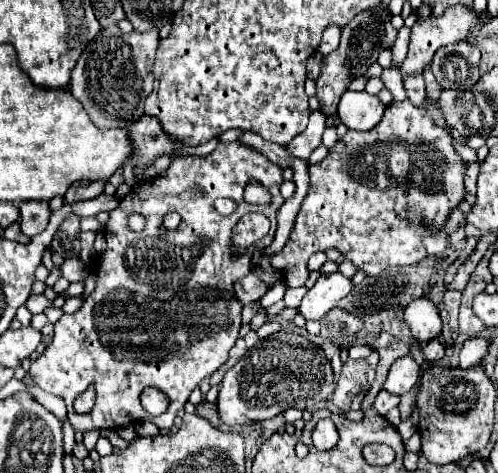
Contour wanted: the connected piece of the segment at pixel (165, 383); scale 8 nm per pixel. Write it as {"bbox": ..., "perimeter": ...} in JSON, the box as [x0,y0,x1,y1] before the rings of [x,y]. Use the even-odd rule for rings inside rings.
{"bbox":[29,142,285,432],"perimeter":[[[219,142],[219,146],[211,154],[183,156],[179,162],[173,162],[163,176],[133,186],[133,190],[119,202],[119,206],[111,210],[111,218],[105,224],[107,250],[103,252],[103,256],[97,256],[93,264],[97,274],[95,290],[89,294],[89,298],[81,304],[77,312],[65,314],[61,316],[61,320],[55,322],[53,342],[39,354],[37,360],[33,360],[29,368],[29,374],[39,388],[63,398],[67,406],[67,418],[75,430],[117,430],[139,420],[151,420],[159,426],[161,432],[165,432],[173,426],[177,412],[183,410],[191,390],[227,362],[227,352],[239,338],[243,308],[235,298],[233,282],[249,274],[255,250],[267,248],[275,238],[275,212],[285,202],[279,192],[281,182],[283,168],[265,160],[261,152],[245,146],[243,142]],[[249,180],[259,180],[273,192],[271,206],[251,206],[243,202],[243,188]],[[189,188],[199,188],[203,196],[197,200],[181,200],[181,194]],[[217,198],[235,200],[237,210],[229,216],[221,216],[213,206]],[[169,210],[177,210],[183,218],[177,230],[167,230],[163,226],[163,214]],[[123,212],[141,212],[147,218],[147,226],[141,232],[127,230],[123,222]],[[249,212],[265,214],[271,220],[271,230],[239,260],[231,260],[231,230],[239,222],[239,218]],[[89,386],[95,386],[95,406],[89,414],[77,414],[73,410],[73,400]],[[147,386],[163,390],[171,400],[167,412],[157,418],[149,416],[139,404],[139,396]]]}

